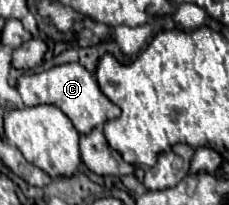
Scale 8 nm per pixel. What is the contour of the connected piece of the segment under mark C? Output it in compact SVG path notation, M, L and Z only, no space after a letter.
M62 64L62 66L54 66L46 72L40 74L30 74L30 76L22 76L18 80L18 92L24 100L26 106L38 106L38 104L52 104L56 108L60 108L70 122L74 124L74 128L80 134L88 134L90 130L102 126L108 120L114 120L120 116L120 108L116 104L112 104L98 88L98 82L92 78L92 74L80 66L80 64Z

